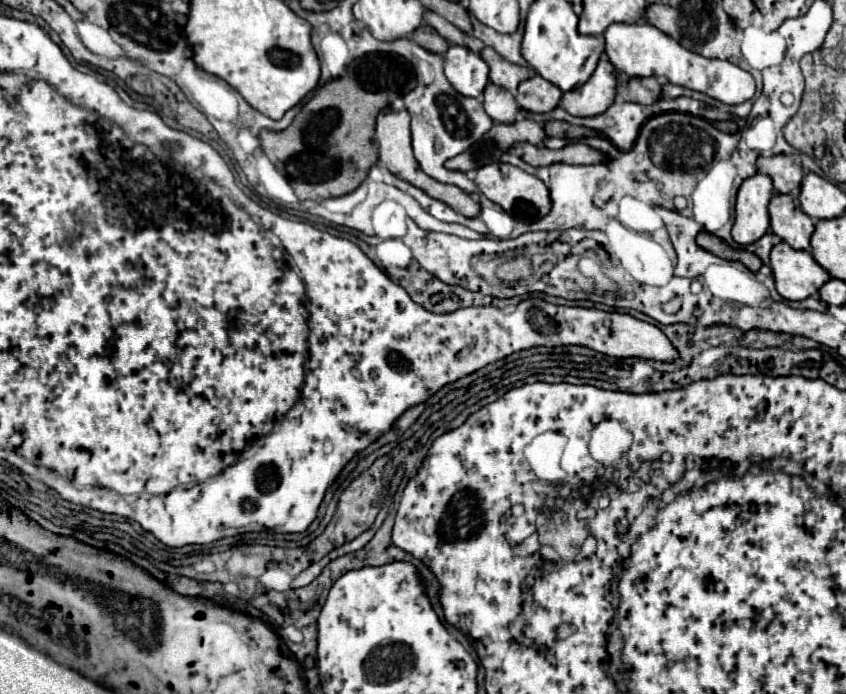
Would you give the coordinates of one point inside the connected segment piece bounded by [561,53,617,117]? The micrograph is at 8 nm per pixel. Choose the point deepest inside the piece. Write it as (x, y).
(597, 94)

